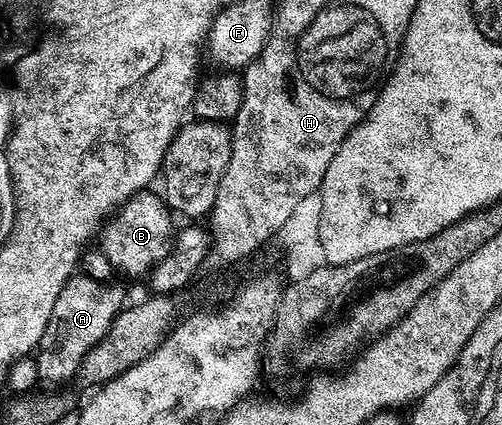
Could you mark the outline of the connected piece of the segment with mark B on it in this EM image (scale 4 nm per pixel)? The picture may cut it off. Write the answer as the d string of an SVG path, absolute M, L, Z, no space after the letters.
M150 189L135 194L101 228L100 242L107 261L128 277L145 278L172 251L176 232L172 219L173 212L162 195Z

